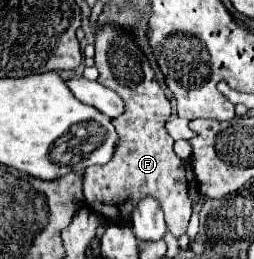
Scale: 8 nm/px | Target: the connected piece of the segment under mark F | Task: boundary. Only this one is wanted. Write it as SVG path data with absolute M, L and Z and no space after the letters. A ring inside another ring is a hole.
M97 28L95 50L95 66L99 70L97 80L103 86L115 90L125 100L125 114L113 118L119 144L111 162L85 170L83 194L87 206L93 208L93 212L103 214L103 218L111 224L127 226L131 222L131 212L143 198L151 196L161 204L167 230L179 238L187 232L191 218L191 198L183 160L173 152L173 138L165 130L165 122L171 116L171 104L163 88L157 84L149 62L141 58L141 52L131 36L119 36L119 32L99 32Z

